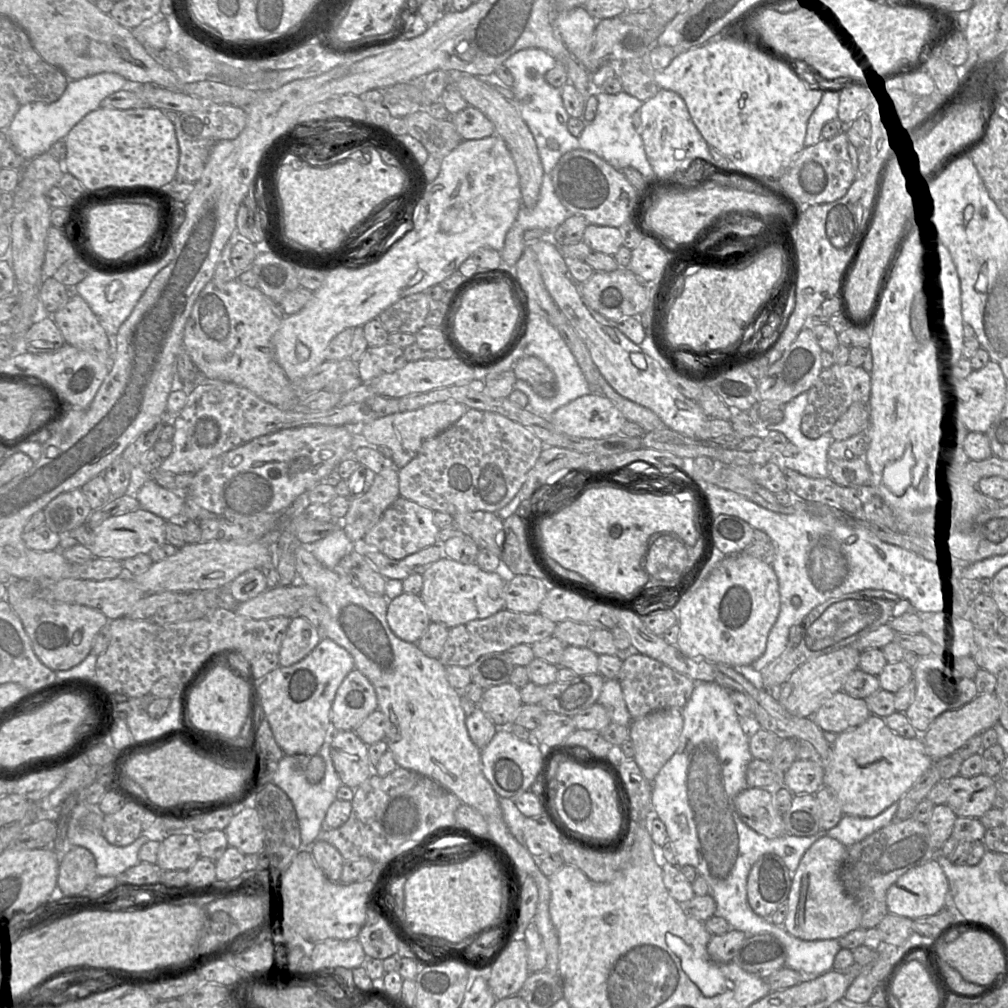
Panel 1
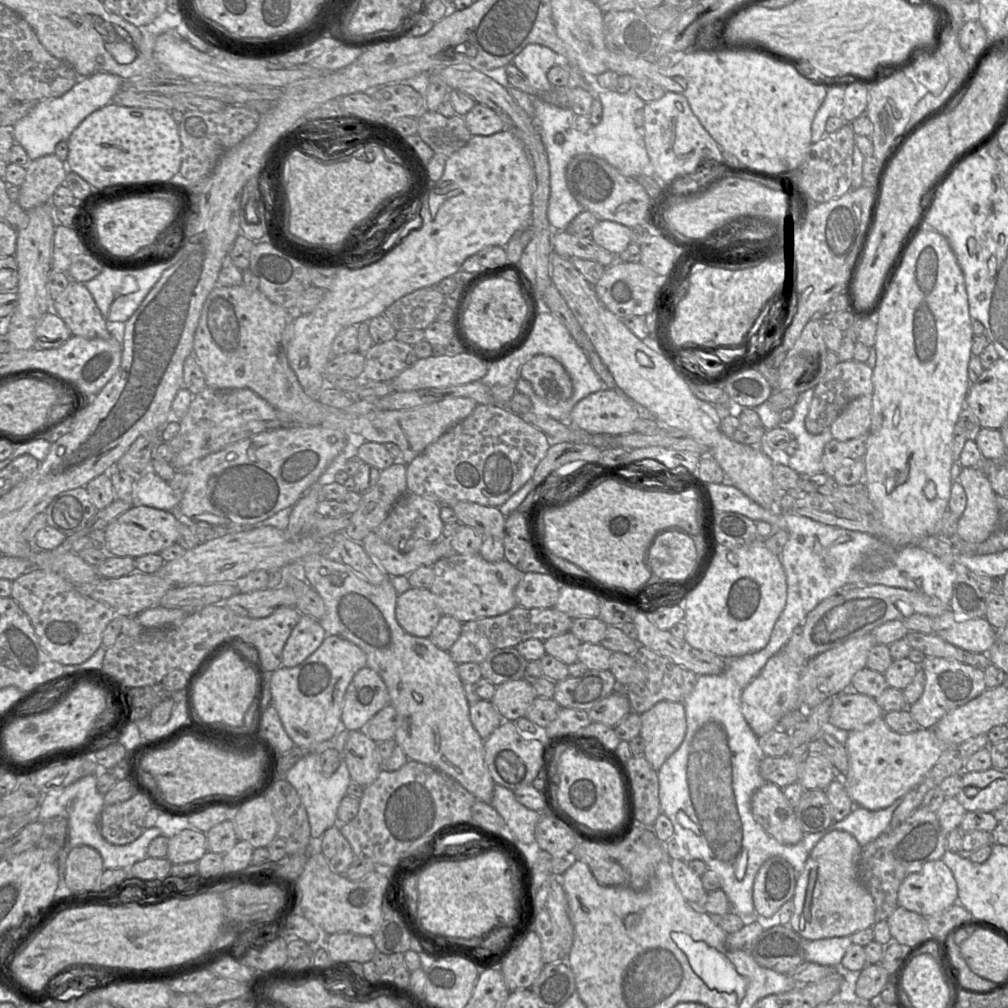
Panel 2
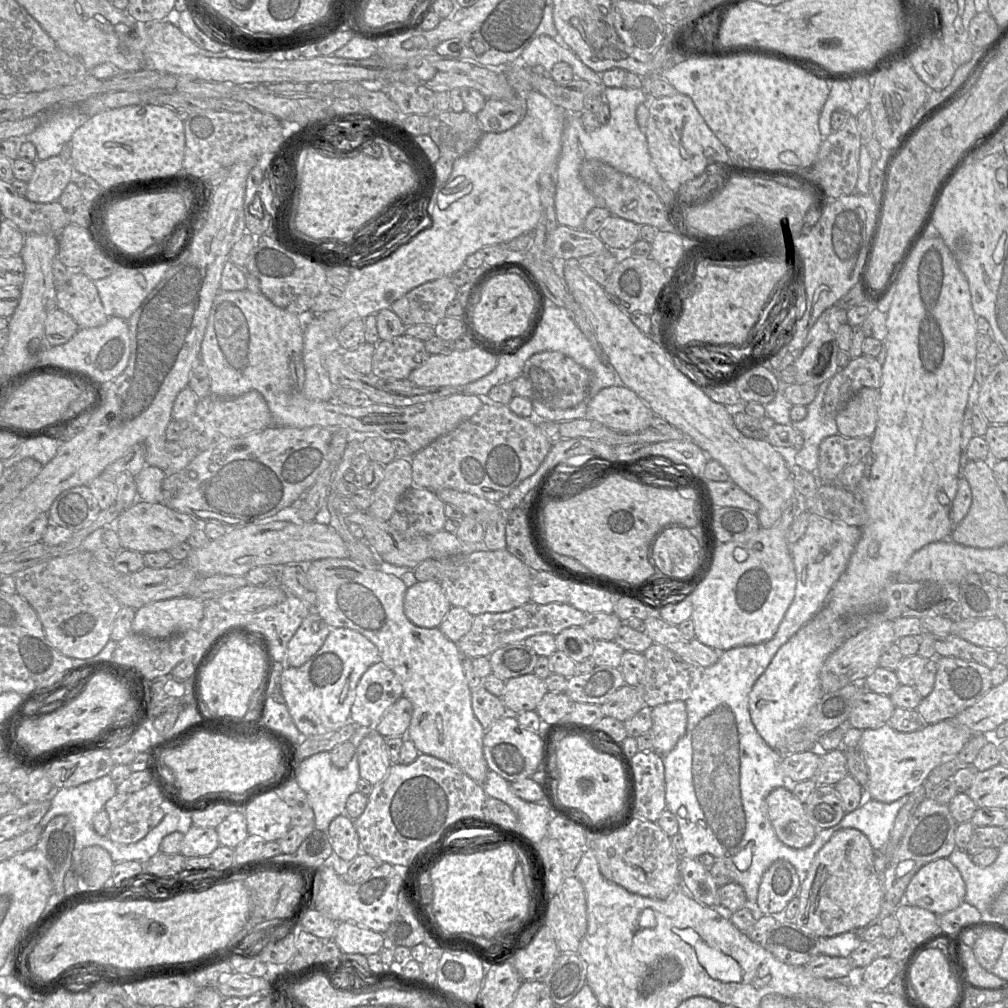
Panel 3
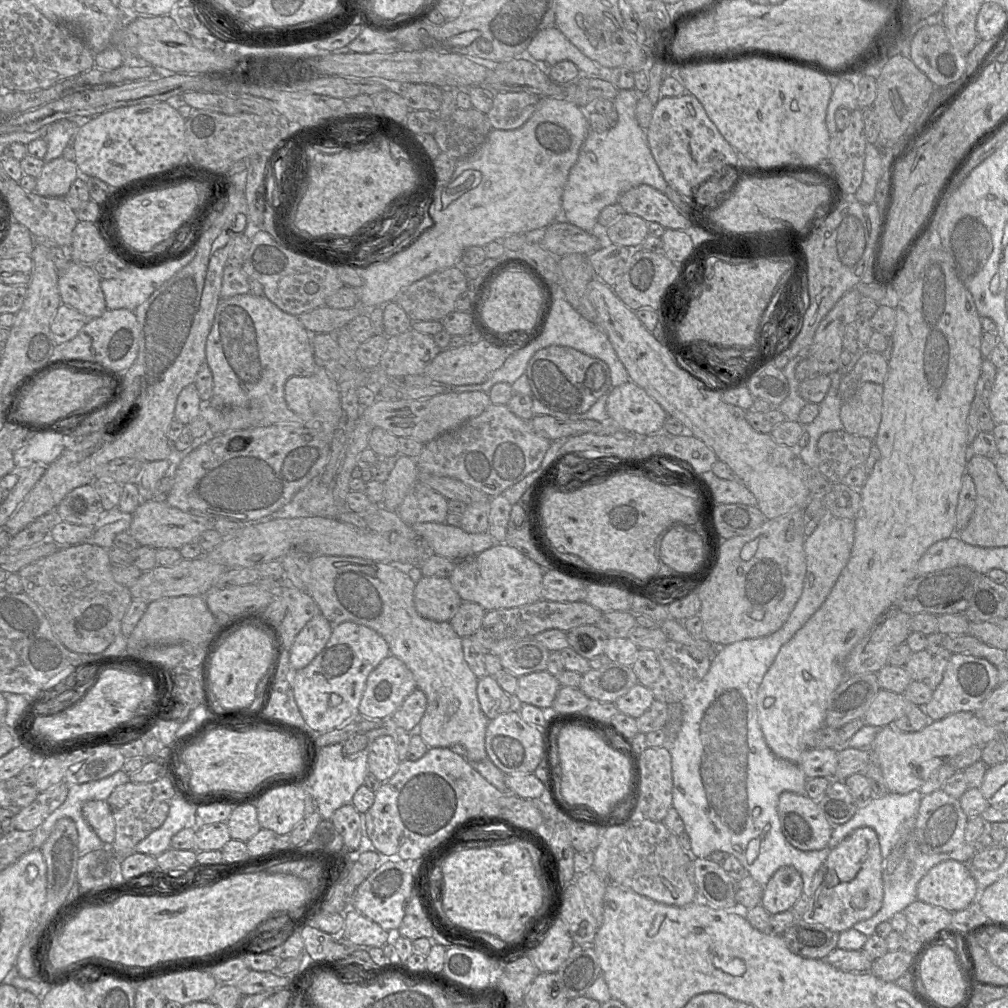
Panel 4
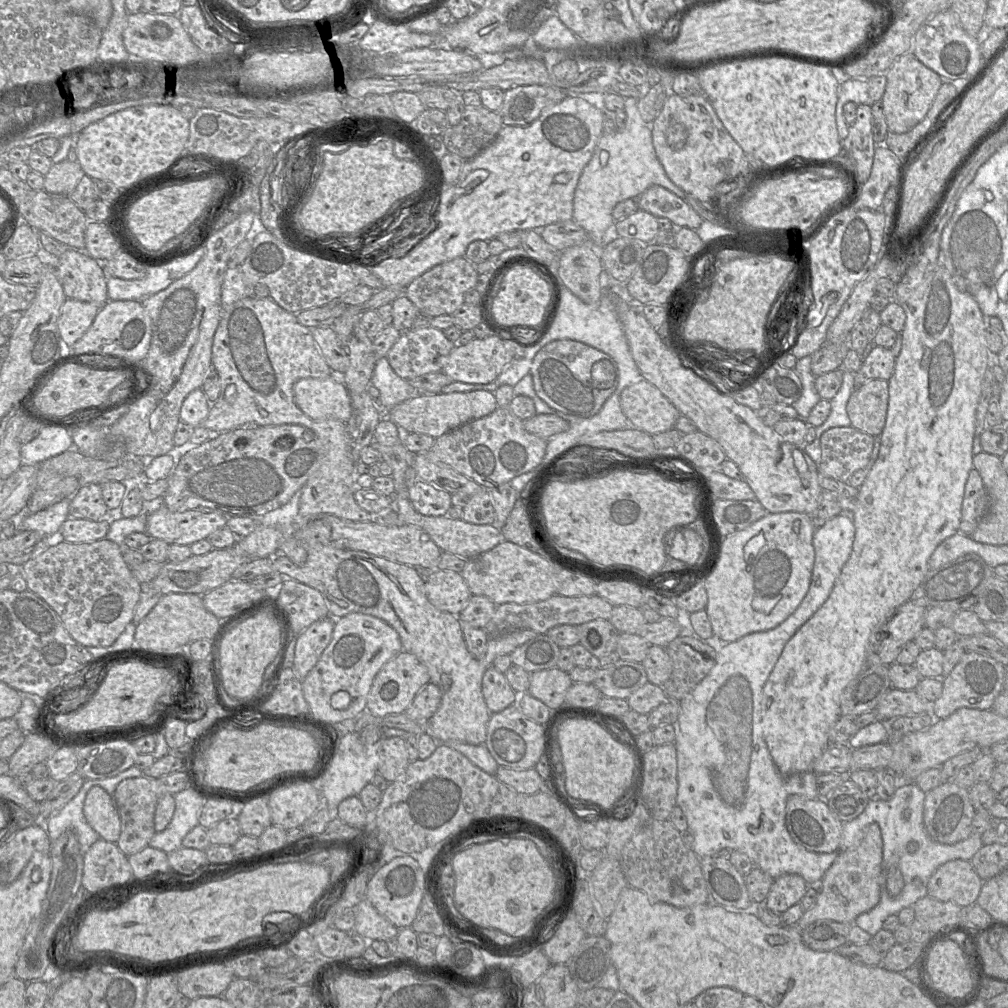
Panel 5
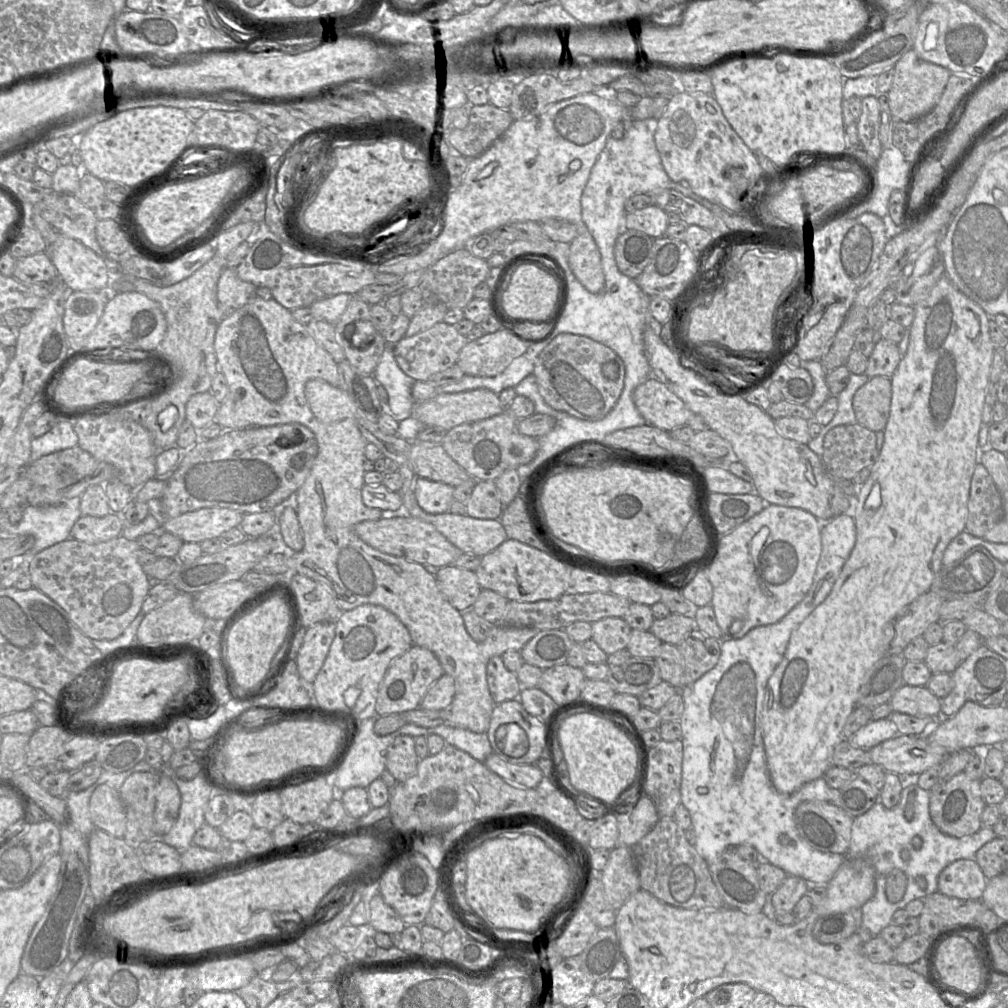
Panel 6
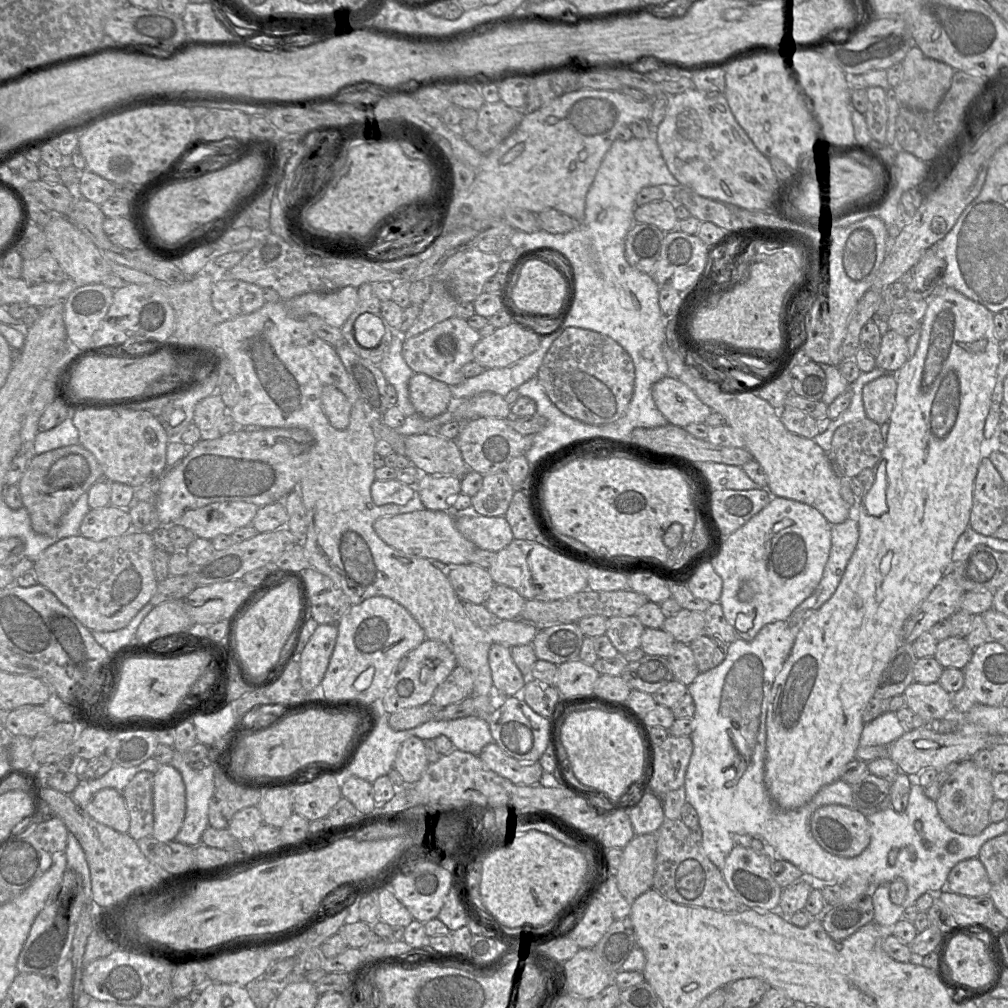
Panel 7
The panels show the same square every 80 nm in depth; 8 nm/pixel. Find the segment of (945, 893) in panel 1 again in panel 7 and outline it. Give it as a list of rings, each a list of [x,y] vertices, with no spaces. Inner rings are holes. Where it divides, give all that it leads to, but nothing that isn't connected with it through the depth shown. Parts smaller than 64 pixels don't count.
[[[978,857],[957,863],[949,872],[946,889],[965,896],[988,895],[992,883]]]

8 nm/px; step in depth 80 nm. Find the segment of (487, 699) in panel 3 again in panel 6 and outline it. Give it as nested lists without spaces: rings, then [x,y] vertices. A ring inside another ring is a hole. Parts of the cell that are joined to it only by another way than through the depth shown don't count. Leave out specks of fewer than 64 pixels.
[[[493,656],[489,660],[486,677],[495,705],[513,700],[521,692],[516,673],[509,671],[505,667],[501,656]]]

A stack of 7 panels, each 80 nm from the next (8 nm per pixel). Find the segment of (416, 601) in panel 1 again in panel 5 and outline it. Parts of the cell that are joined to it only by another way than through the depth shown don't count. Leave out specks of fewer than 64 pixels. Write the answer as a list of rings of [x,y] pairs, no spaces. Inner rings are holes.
[[[434,570],[425,580],[425,593],[435,608],[456,616],[472,596],[461,573],[453,570]]]

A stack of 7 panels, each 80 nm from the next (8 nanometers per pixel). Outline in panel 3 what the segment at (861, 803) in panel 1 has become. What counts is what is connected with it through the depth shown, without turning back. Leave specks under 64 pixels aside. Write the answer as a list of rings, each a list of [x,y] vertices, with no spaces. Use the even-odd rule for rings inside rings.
[[[954,718],[926,724],[919,730],[902,733],[889,724],[862,731],[858,751],[869,771],[866,798],[891,803],[922,785],[931,771],[947,758],[956,756],[974,734]]]

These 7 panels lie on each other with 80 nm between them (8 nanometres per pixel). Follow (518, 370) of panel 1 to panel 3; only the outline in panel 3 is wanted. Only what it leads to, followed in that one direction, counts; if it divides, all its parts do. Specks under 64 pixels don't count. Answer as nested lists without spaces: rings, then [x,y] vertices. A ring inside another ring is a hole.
[[[558,351],[533,354],[526,361],[522,375],[528,380],[533,397],[551,409],[569,409],[585,404],[590,397],[591,374],[571,357]]]

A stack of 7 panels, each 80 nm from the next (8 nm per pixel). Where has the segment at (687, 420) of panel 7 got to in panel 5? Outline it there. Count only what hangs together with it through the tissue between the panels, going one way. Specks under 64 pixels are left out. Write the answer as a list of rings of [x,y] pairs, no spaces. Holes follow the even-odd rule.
[[[644,379],[622,391],[620,406],[630,426],[650,435],[670,430],[681,415],[657,387]]]

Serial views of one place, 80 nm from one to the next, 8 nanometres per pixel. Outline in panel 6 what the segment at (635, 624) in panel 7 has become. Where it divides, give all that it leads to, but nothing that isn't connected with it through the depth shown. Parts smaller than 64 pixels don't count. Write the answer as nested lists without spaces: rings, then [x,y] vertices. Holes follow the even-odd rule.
[[[605,617],[592,623],[592,639],[608,655],[625,649],[631,632],[623,617]]]

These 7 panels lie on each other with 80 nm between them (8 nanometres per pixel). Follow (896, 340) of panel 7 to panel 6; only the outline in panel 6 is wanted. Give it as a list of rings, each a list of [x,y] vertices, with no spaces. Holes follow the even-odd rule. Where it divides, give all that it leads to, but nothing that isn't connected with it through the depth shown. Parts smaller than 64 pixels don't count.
[[[880,338],[868,357],[865,375],[869,378],[885,376],[891,378],[902,359],[898,344]]]

